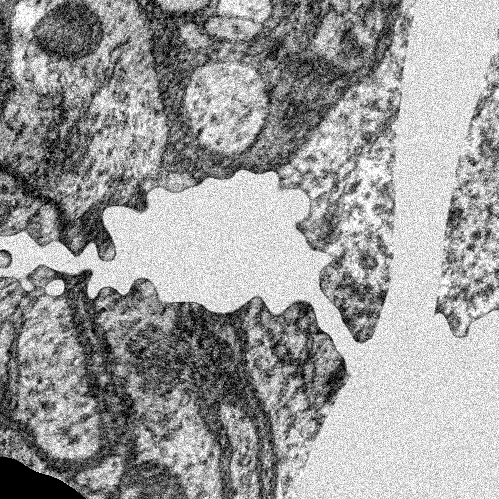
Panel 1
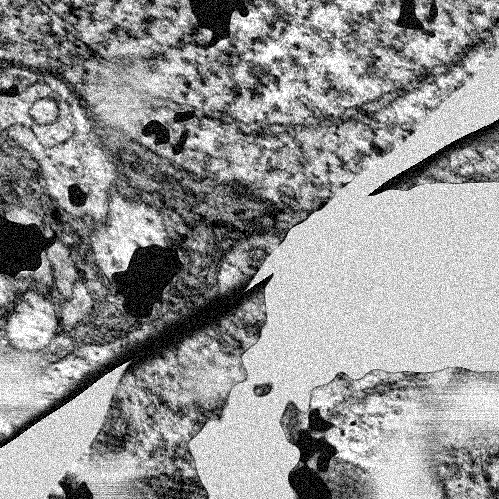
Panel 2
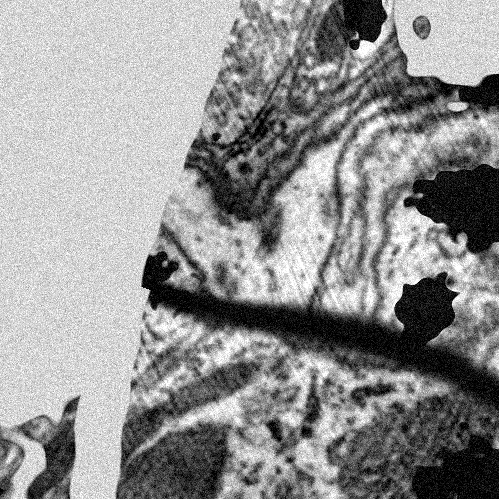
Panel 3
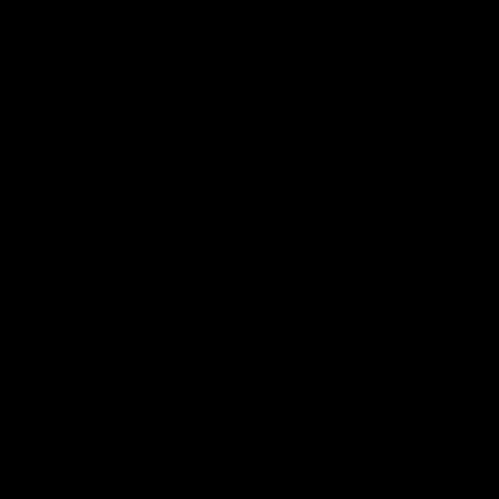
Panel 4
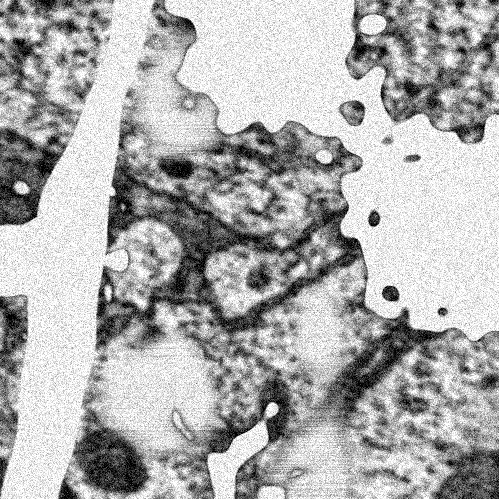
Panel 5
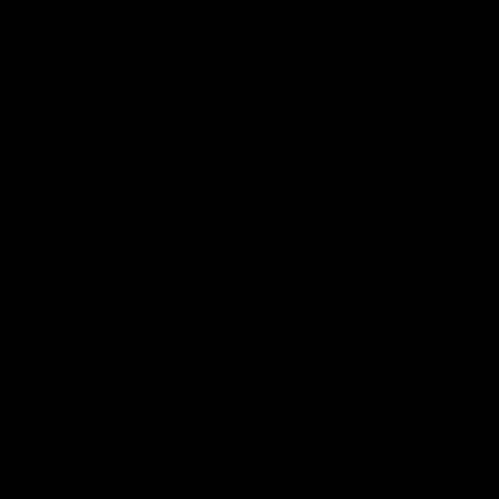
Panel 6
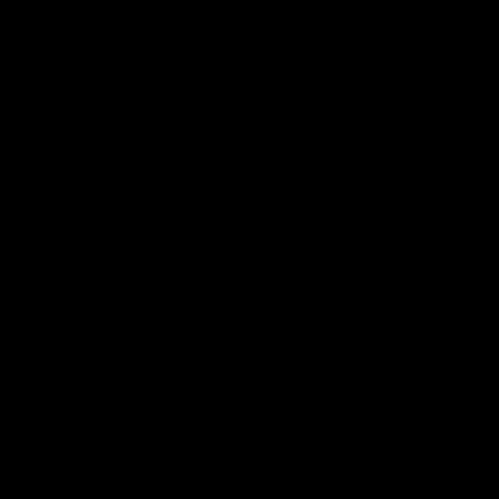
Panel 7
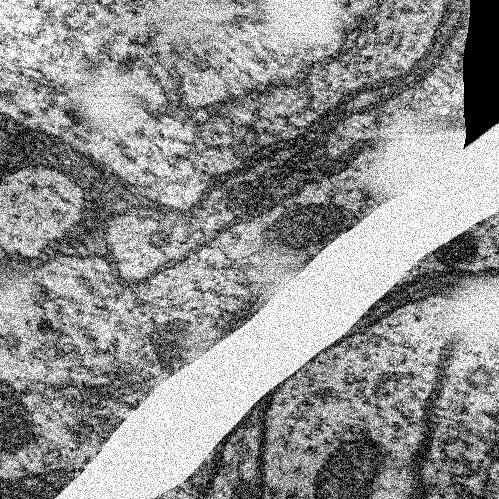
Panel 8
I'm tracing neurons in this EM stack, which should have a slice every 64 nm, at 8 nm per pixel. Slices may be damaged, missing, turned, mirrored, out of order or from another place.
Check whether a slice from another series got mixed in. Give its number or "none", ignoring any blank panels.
3

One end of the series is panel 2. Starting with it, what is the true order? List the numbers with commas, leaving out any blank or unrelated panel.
2, 1, 8, 5

